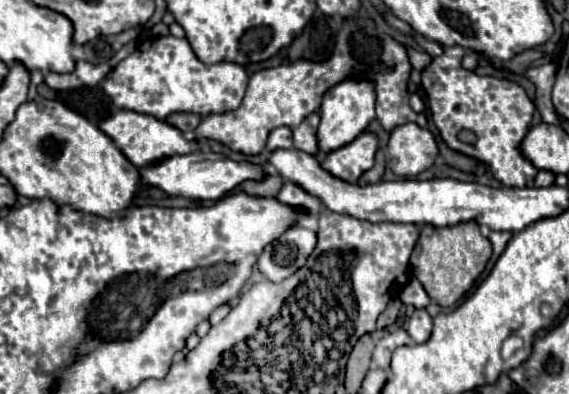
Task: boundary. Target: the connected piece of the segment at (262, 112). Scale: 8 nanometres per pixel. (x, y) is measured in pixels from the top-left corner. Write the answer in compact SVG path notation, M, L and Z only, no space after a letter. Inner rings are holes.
M349 17L343 21L337 33L335 53L329 59L321 63L299 59L289 65L257 71L249 79L249 87L239 109L203 117L195 133L199 139L215 139L233 151L245 155L257 155L265 149L267 135L271 129L281 125L297 127L307 115L319 111L321 97L329 87L345 79L363 79L363 77L365 81L375 83L377 119L381 127L391 133L397 125L417 119L417 113L409 107L407 83L411 69L413 67L409 63L405 45L401 45L391 35L379 31L377 23L371 17Z

